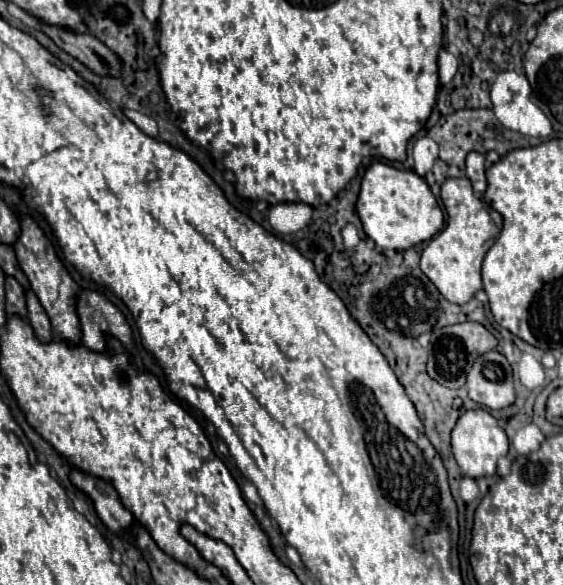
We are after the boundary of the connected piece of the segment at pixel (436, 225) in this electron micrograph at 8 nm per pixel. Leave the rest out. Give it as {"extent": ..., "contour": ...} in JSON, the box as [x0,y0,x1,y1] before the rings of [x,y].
{"extent":[356,162,444,250],"contour":[[[374,162],[366,170],[356,210],[364,232],[380,248],[408,250],[424,240],[430,240],[444,226],[444,214],[426,180],[414,170],[398,170],[384,162]]]}

